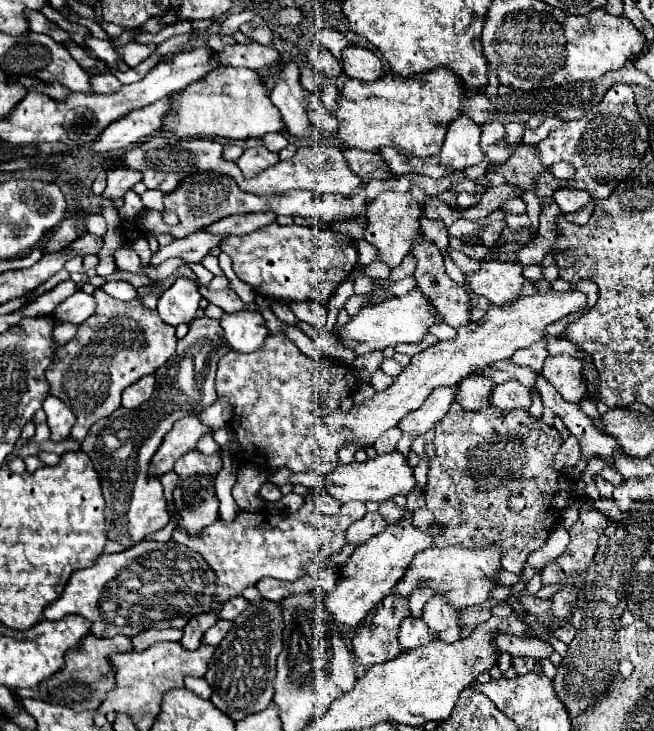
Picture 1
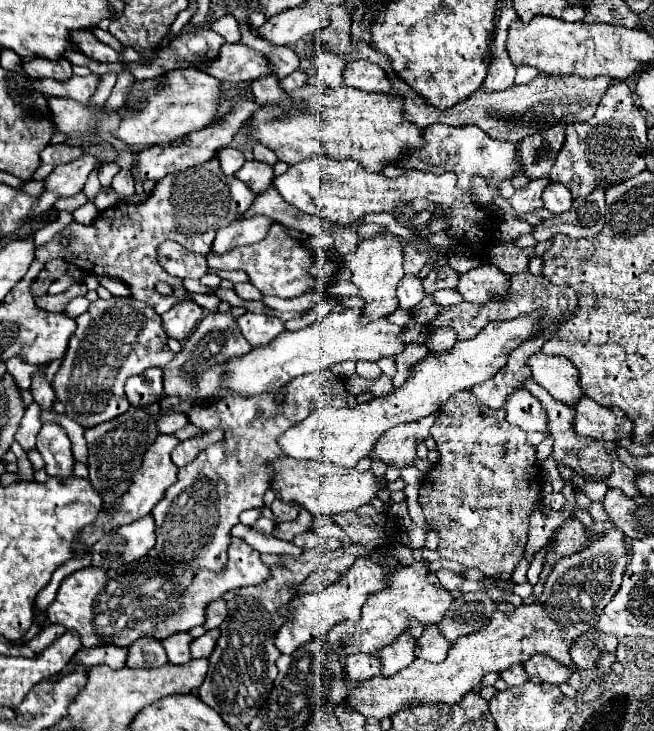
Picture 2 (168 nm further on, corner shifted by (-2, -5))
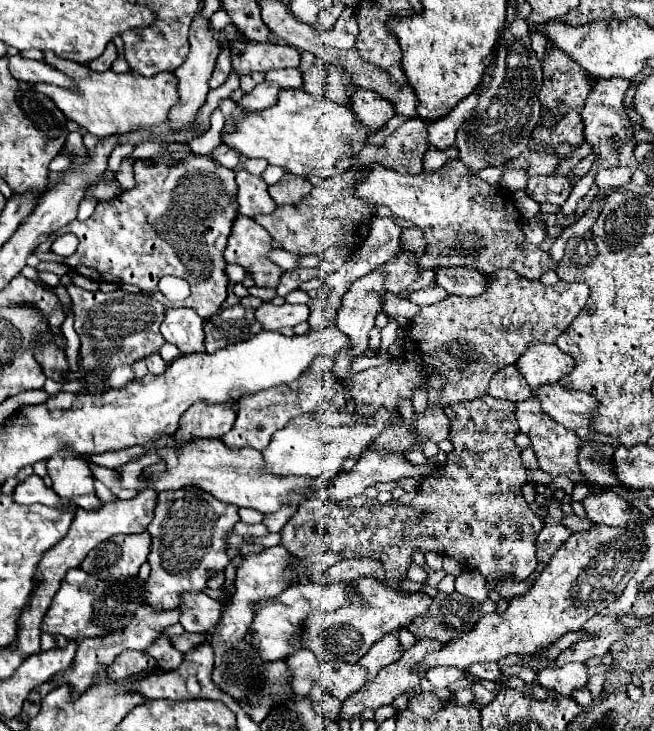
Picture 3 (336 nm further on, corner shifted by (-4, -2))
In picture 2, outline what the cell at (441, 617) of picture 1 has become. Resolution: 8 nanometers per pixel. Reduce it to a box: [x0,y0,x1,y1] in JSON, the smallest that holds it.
[415,625,451,663]

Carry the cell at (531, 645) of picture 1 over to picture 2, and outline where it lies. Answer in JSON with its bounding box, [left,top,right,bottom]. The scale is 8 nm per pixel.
[524,655,571,685]

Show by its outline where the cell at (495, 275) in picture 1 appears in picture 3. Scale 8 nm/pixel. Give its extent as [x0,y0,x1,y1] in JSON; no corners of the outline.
[435,268,487,298]

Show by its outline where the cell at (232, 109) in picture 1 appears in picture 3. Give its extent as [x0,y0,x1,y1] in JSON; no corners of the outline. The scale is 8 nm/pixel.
[33,50,179,138]

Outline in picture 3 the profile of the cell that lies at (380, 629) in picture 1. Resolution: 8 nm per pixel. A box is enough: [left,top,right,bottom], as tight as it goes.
[321,662,365,700]

